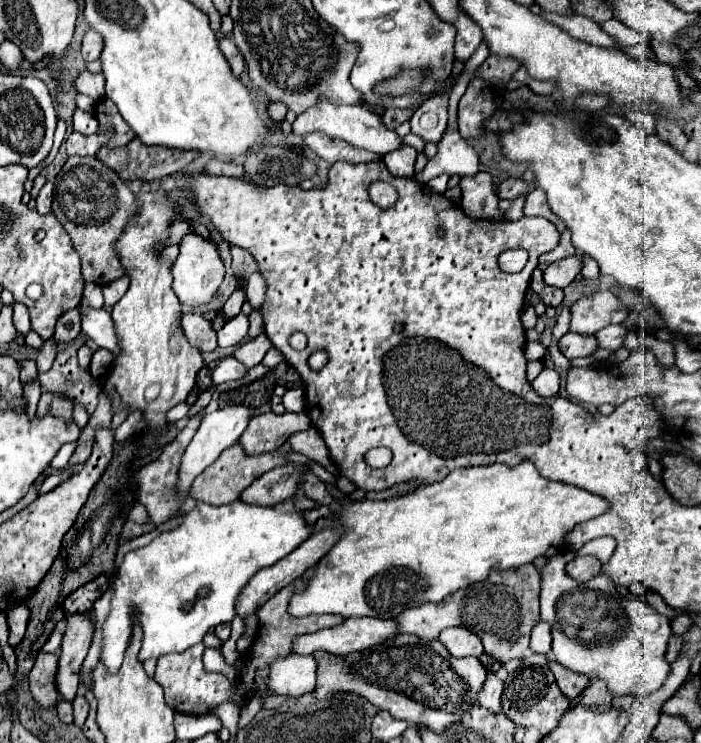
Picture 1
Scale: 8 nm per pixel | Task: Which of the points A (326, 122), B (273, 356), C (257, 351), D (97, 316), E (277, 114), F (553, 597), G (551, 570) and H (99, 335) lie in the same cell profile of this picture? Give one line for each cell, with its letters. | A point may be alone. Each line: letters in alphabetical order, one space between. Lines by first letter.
A
B
C
D H
E
F G

